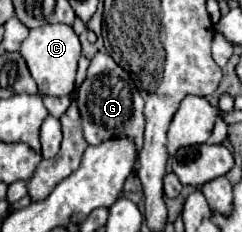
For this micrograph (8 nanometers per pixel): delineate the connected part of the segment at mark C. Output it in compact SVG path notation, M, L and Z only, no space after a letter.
M48 23L38 29L30 29L30 35L22 41L20 47L20 55L28 63L28 69L40 87L40 93L54 97L62 97L72 91L80 53L80 39L66 23Z

